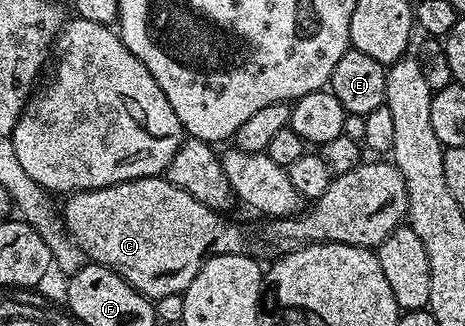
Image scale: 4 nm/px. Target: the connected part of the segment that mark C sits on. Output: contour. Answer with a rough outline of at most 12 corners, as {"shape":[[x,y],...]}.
{"shape":[[386,159],[259,236],[163,176],[70,193],[88,261],[178,297],[209,258],[378,249],[406,221]]}

